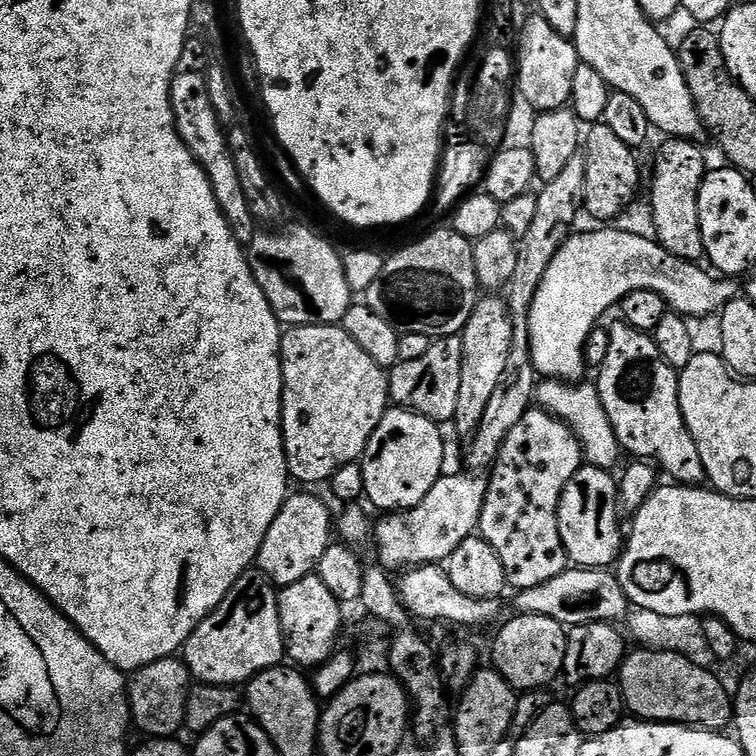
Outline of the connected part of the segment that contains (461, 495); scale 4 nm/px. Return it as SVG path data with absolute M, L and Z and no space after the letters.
M465 474L466 476L448 475L441 475L440 480L434 482L430 494L426 494L426 498L422 498L422 502L418 502L418 506L411 509L410 515L396 514L391 517L392 564L396 568L400 568L399 570L415 568L421 564L446 562L450 558L450 554L454 554L454 550L458 550L458 546L462 546L462 542L466 542L466 538L479 529L482 506L486 502L487 479L480 474Z

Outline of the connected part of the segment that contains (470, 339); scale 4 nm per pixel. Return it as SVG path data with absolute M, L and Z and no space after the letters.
M496 294L481 295L460 337L462 338L462 383L458 390L458 410L454 427L458 435L471 438L482 422L494 390L498 389L510 355L514 326L507 303Z

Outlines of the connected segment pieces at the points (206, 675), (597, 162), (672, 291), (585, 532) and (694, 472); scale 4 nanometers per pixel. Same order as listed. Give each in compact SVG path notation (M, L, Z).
M253 566L230 586L226 598L190 634L182 649L182 659L191 673L191 679L201 684L223 684L225 686L244 686L267 668L277 667L285 659L286 645L284 631L278 610L277 585L268 579L265 572Z
M597 122L587 129L582 140L582 160L584 156L584 190L582 189L582 208L600 222L612 222L615 216L620 216L632 204L636 191L640 188L640 164L636 161L637 153L626 142L621 142L610 126Z
M604 226L602 230L596 230L594 232L586 232L584 234L578 234L574 237L567 237L564 242L558 247L557 253L554 256L552 262L550 262L539 286L531 308L529 310L529 344L531 350L531 360L533 362L534 369L537 375L544 377L545 379L556 379L565 381L567 383L577 383L581 381L586 373L586 365L584 362L584 346L586 338L592 333L593 329L597 327L597 324L601 321L599 320L611 307L617 307L621 301L628 297L632 293L637 293L638 290L650 290L652 293L657 293L661 298L663 298L665 305L673 312L679 313L685 318L691 317L702 317L710 316L719 313L721 308L729 303L732 299L737 297L738 292L733 284L733 281L729 279L720 279L715 275L710 276L706 271L700 268L701 265L694 263L693 261L688 261L678 258L674 254L670 254L659 241L656 241L653 237L646 237L634 232L628 232L626 230L616 230L612 228L614 226Z
M581 466L560 495L558 526L569 561L578 568L611 569L619 561L626 536L620 533L620 490L611 471Z
M617 322L608 328L610 350L606 362L598 370L594 380L600 392L602 406L609 415L610 425L621 449L632 458L655 462L672 475L671 479L681 486L700 486L705 483L702 458L694 438L682 418L677 369L662 358L656 341L647 332L640 332L629 324Z

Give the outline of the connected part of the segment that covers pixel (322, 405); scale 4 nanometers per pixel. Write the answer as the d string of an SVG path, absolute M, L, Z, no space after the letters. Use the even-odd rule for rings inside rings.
M302 324L289 327L280 338L280 365L282 366L282 382L284 383L284 405L282 406L280 422L284 430L284 453L288 463L288 475L295 483L297 480L300 486L320 484L323 480L324 483L331 481L332 476L338 470L342 470L342 466L357 463L363 457L378 422L382 422L385 412L388 411L390 407L388 372L380 368L378 362L374 362L374 358L370 358L370 354L366 354L366 350L362 350L362 346L358 346L358 342L354 342L354 338L350 338L350 334L346 334L346 330L342 326L334 324Z

